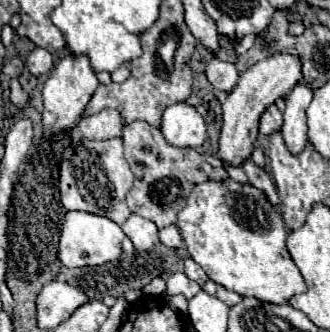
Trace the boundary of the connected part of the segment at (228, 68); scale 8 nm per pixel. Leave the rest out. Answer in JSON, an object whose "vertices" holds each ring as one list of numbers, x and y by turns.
{"vertices":[[213,58,209,64,207,64,207,80,213,84,215,90,223,90,223,92,231,92,237,84,237,78,239,78,239,72,233,64,229,62,223,62,219,58]]}

